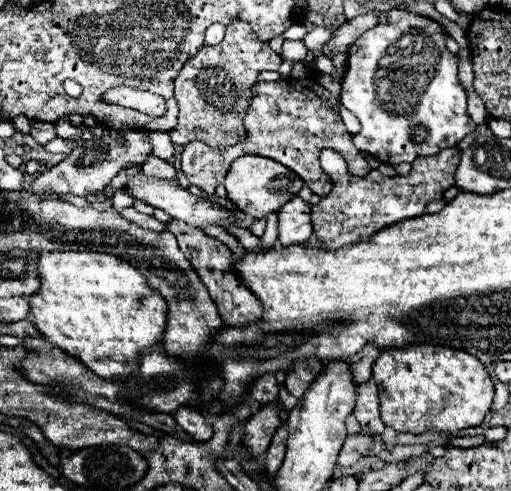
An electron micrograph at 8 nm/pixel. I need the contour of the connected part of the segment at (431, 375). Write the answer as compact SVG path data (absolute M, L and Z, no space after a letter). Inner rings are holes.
M426 343L384 349L372 377L378 385L382 421L398 433L422 435L432 431L456 435L462 429L478 427L492 407L492 377L476 357L464 351Z

